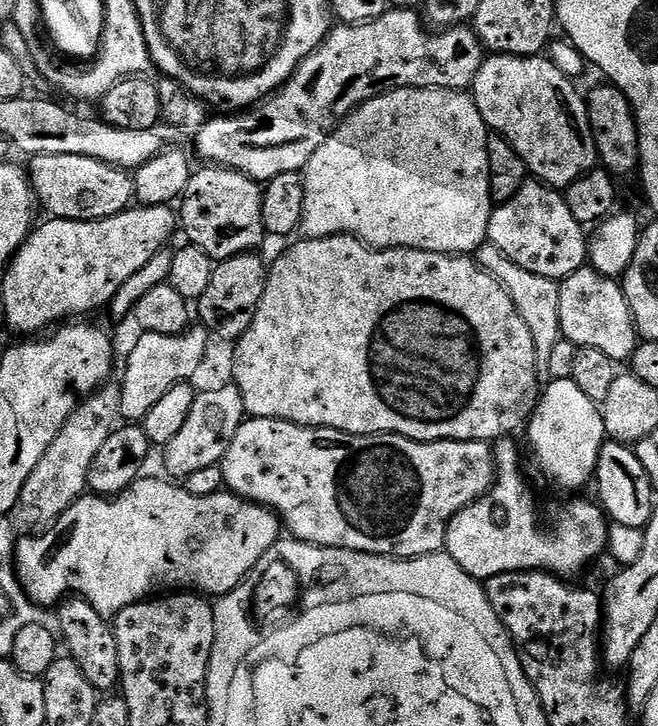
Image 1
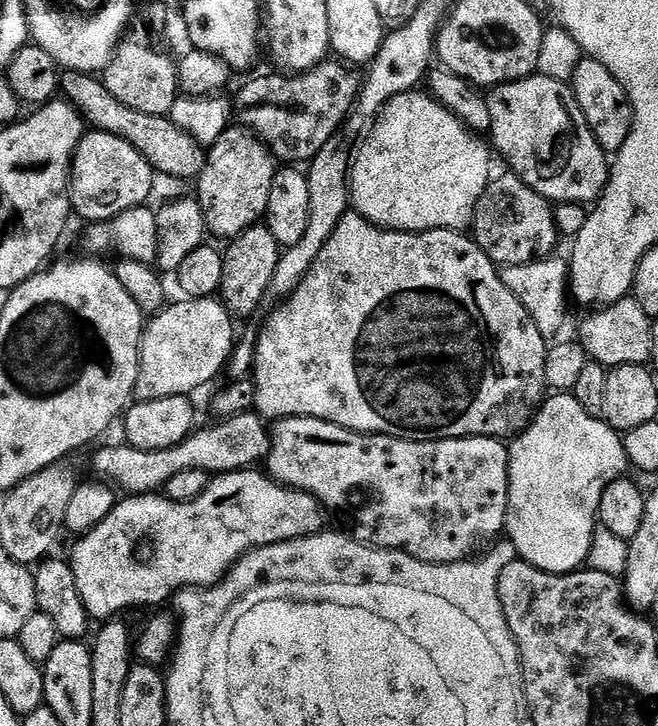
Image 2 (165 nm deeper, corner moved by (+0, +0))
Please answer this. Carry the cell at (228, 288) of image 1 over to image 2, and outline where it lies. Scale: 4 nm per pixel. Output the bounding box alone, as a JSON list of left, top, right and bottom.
[218,226,282,317]

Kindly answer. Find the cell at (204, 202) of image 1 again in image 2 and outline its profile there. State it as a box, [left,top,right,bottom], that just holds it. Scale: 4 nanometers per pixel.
[198,126,277,242]

